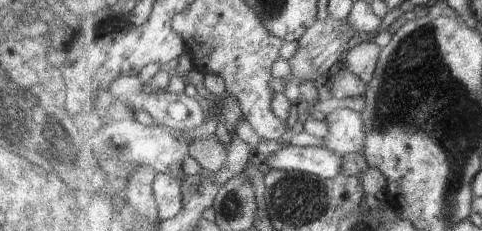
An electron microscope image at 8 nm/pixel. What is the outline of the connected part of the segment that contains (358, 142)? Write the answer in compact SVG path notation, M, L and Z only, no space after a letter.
M337 108L322 118L328 127L321 144L340 155L360 153L365 149L367 133L361 113L349 108Z

